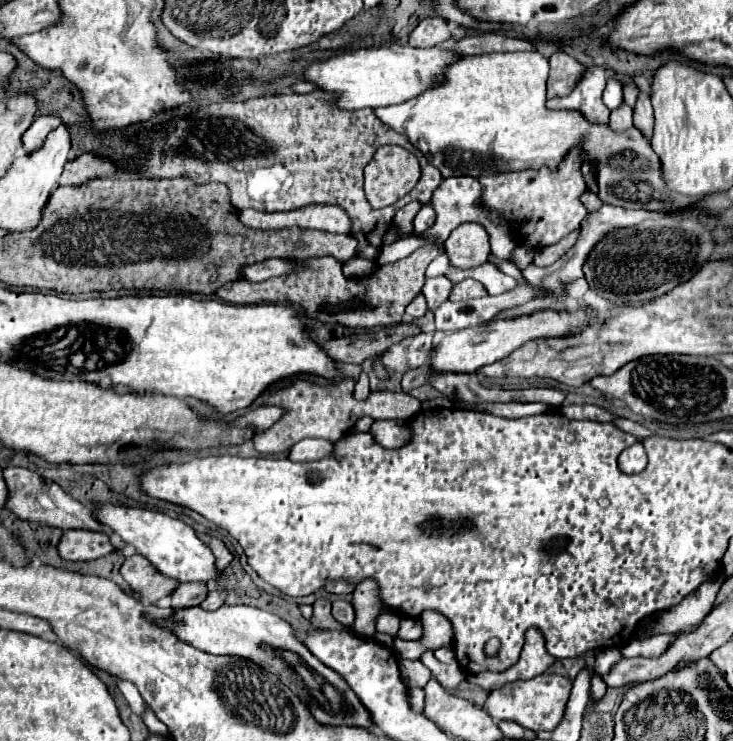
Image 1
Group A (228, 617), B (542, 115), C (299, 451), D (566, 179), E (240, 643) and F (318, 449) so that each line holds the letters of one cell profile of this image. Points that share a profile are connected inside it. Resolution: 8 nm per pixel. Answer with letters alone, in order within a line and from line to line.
A E
B
C F
D

